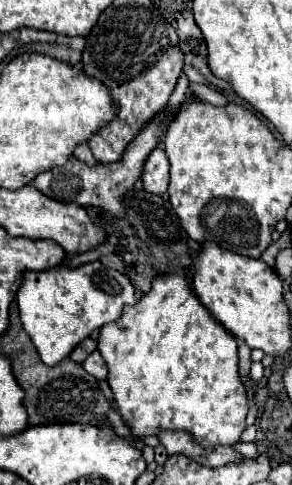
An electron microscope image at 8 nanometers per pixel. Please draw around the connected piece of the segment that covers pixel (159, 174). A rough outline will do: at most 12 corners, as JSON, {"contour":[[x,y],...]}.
{"contour":[[163,147],[151,151],[143,187],[163,195],[169,185],[169,159]]}

